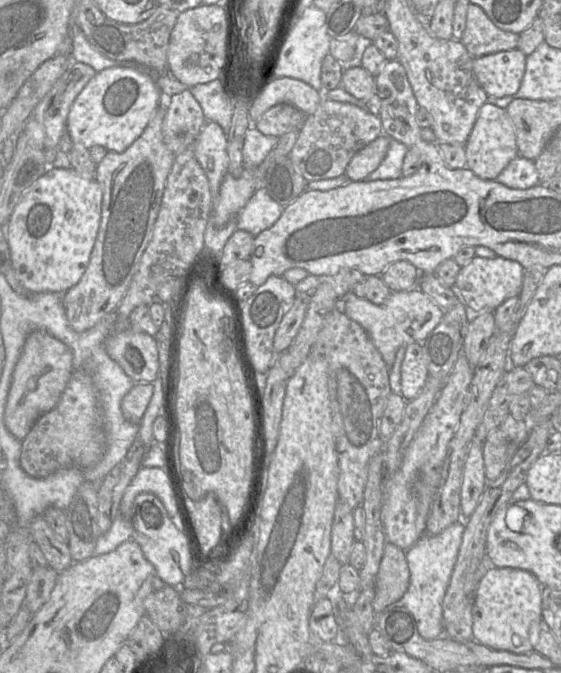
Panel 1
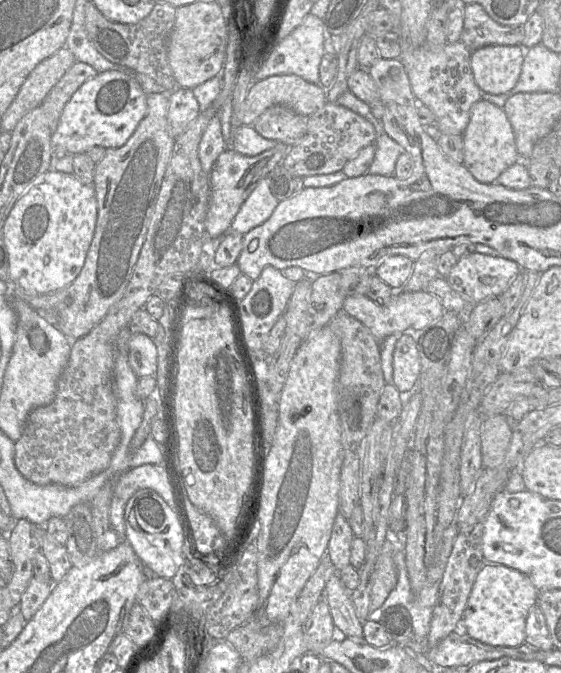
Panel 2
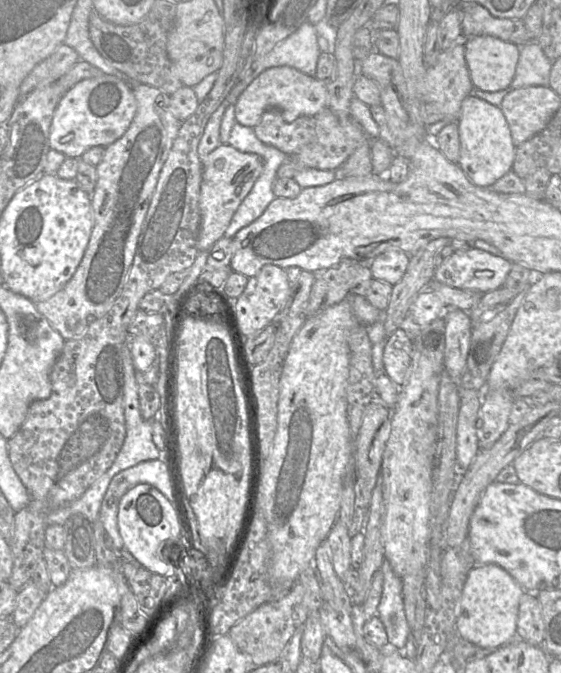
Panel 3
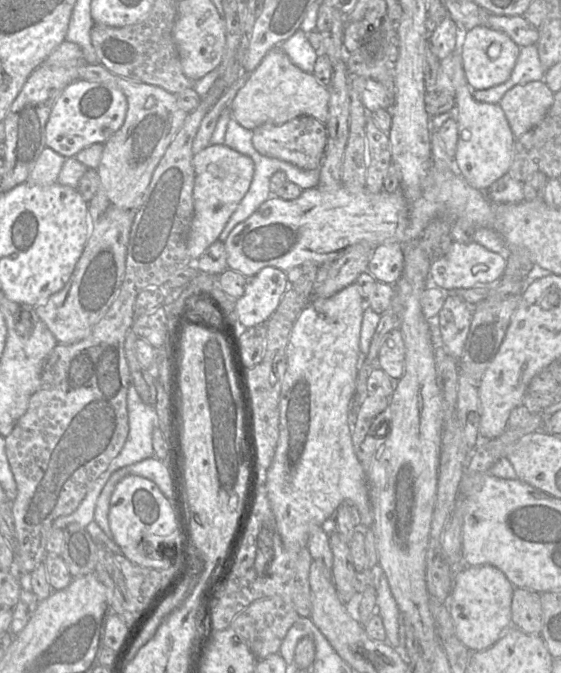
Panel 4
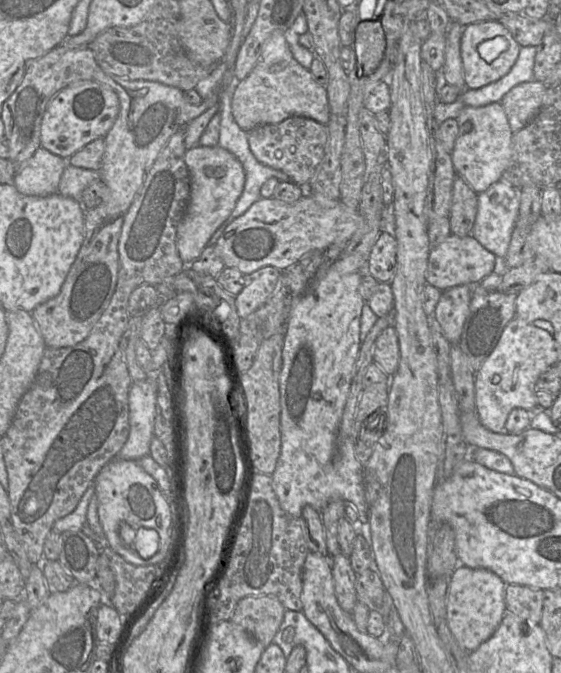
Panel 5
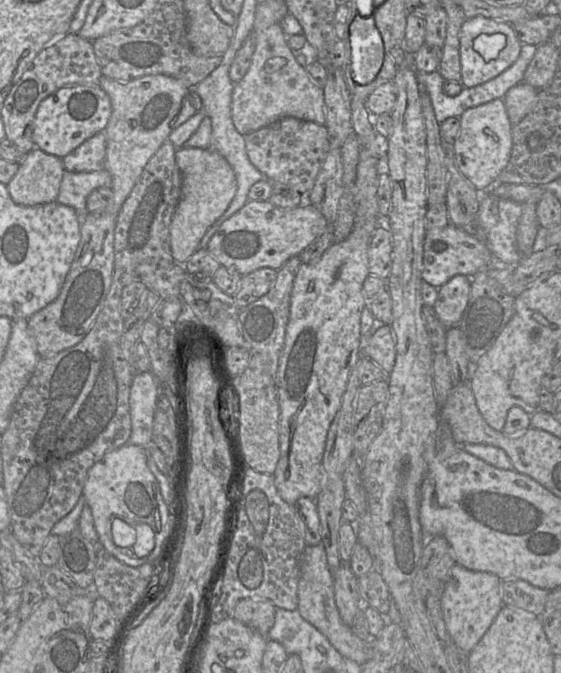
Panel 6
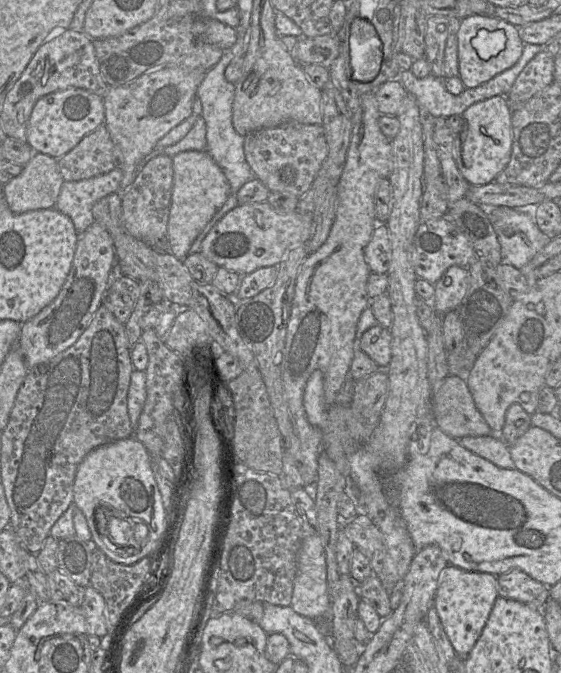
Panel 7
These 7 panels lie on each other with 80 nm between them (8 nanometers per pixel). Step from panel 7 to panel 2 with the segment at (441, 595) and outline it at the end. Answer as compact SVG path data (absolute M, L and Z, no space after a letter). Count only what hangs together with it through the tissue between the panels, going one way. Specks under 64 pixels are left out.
M486 563L476 576L460 627L484 644L519 647L525 643L526 619L530 609L538 604L539 593L526 574L501 564Z

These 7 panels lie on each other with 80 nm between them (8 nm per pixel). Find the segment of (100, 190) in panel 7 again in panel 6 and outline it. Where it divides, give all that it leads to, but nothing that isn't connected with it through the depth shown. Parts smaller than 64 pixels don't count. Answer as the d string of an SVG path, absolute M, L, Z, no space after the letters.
M64 171L57 197L59 204L75 210L79 223L82 225L88 214L86 200L88 195L97 188L111 188L112 178L108 171L72 173Z

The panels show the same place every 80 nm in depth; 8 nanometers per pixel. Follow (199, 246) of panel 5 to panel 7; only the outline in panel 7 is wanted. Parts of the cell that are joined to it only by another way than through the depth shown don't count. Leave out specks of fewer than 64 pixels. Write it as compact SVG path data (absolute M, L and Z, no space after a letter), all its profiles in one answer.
M184 151L172 157L174 181L167 239L170 252L183 260L206 224L223 206L230 195L230 186L221 168L206 151Z

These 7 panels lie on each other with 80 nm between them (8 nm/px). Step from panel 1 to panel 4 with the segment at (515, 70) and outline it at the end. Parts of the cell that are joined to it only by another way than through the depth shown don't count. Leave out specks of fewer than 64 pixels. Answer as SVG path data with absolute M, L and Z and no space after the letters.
M484 25L467 32L462 48L462 65L466 80L472 90L485 90L507 81L520 54L519 47L508 35Z

